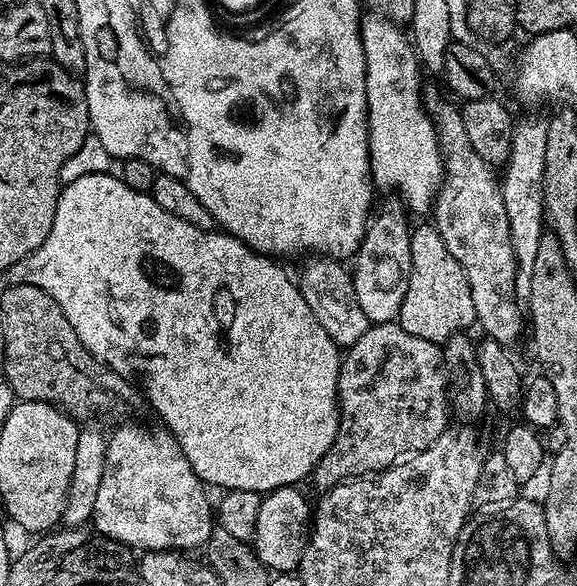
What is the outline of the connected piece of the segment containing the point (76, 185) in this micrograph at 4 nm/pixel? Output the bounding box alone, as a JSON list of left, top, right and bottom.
[22,172,341,494]

